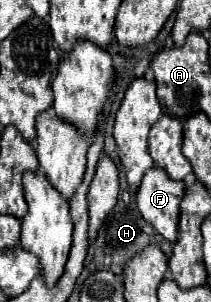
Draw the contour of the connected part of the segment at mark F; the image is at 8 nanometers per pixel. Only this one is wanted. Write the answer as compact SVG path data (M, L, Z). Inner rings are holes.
M150 168L138 188L138 210L140 214L170 242L178 240L178 222L180 222L180 202L186 196L186 184L176 182L162 168Z

